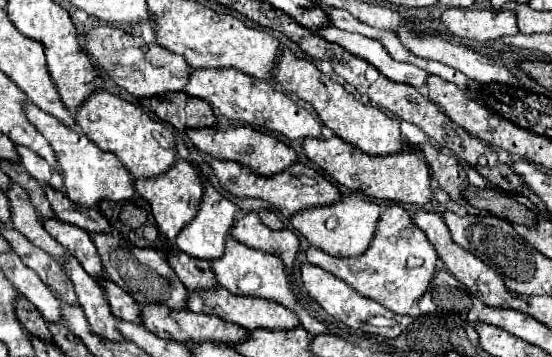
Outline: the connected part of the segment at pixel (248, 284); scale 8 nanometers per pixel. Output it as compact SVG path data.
M233 237L227 239L227 245L225 245L225 253L221 259L213 261L211 263L211 269L215 271L217 275L217 281L221 287L225 287L227 291L235 293L235 295L251 295L251 297L261 297L261 299L273 299L277 301L279 305L295 311L301 319L301 325L305 331L309 331L311 335L319 335L319 333L329 333L329 329L317 321L315 317L311 317L301 305L299 301L295 299L293 291L291 291L291 283L289 283L289 277L287 277L287 271L285 271L285 265L281 259L275 259L275 255L271 253L265 253L265 251L255 251L239 241L235 241Z

